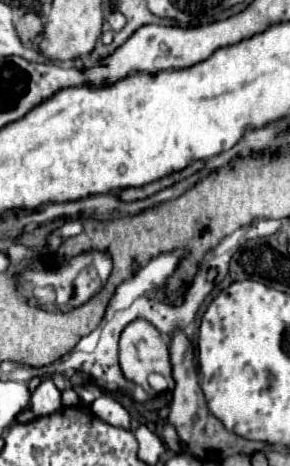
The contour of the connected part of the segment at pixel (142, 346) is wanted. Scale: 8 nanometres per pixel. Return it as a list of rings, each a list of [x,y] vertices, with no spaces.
[[[144,319],[132,321],[120,335],[120,367],[126,375],[126,379],[142,385],[148,395],[156,395],[156,391],[148,385],[148,375],[150,373],[160,373],[168,381],[168,389],[174,389],[174,379],[172,379],[172,365],[170,365],[170,351],[164,341],[164,337],[158,333],[154,325],[150,325]]]

